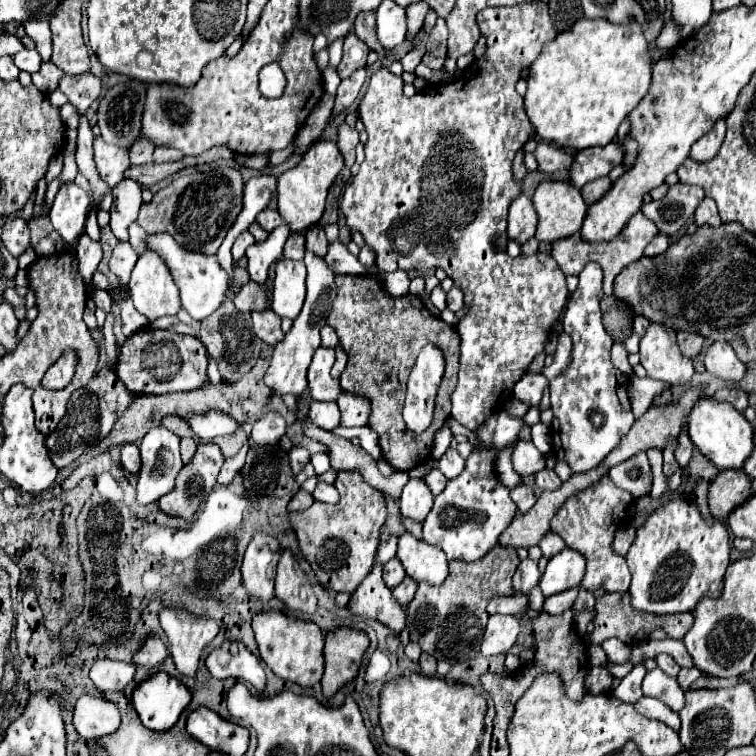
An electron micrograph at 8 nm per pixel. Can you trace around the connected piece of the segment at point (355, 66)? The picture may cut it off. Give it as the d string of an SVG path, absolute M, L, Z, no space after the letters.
M349 33L345 37L345 45L343 45L343 59L341 59L339 67L337 67L339 77L347 79L351 73L365 67L367 53L369 53L369 47L363 41L359 41L353 33Z

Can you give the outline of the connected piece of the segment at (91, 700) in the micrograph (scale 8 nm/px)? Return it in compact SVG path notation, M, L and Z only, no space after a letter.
M83 695L73 713L73 725L79 737L85 741L97 741L105 735L111 735L119 727L119 711L117 707L103 699L103 697L93 697L93 695Z

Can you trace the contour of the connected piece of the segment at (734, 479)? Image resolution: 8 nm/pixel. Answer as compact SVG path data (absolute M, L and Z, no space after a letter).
M721 471L707 491L707 505L713 519L727 519L729 513L751 497L751 481L743 471Z

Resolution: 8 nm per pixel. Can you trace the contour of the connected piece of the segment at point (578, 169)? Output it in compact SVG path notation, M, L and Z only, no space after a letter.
M609 143L605 147L589 147L579 153L577 161L573 163L573 169L569 169L567 181L581 189L585 183L605 177L611 167L621 165L623 149L617 147L617 143Z

